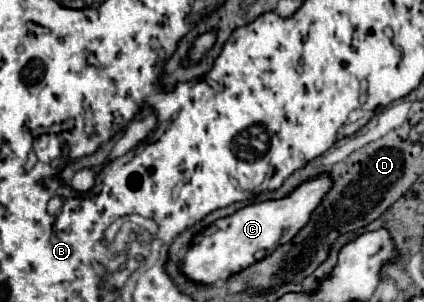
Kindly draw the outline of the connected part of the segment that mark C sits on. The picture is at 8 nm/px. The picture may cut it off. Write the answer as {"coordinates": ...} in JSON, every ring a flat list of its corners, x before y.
{"coordinates":[[319,174,315,178,299,184,291,194,279,200,265,200,249,204,235,214,217,220,213,234,201,234,189,246,181,270,195,282,215,284,217,280,227,280,229,276,241,272,243,268,269,256,277,246,293,240,293,236,309,222,311,212,329,194,333,180,329,174]]}

